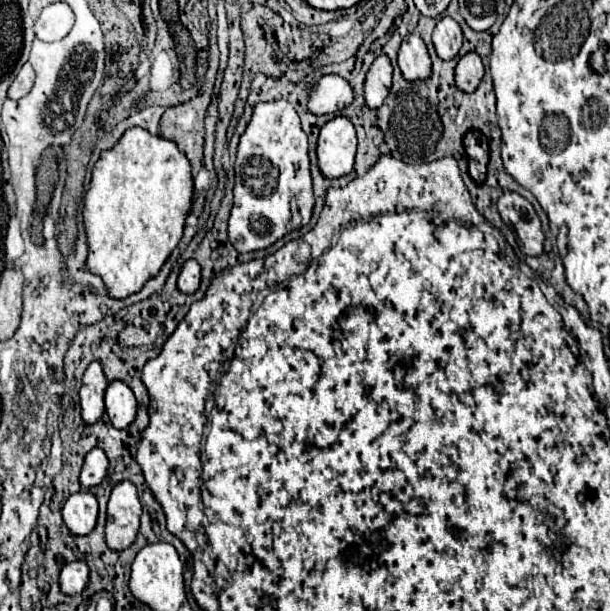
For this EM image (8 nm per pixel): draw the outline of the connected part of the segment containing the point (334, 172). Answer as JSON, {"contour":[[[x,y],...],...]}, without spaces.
{"contour":[[[337,116],[329,120],[317,140],[319,170],[325,178],[341,178],[353,170],[357,150],[355,128],[349,118]]]}

